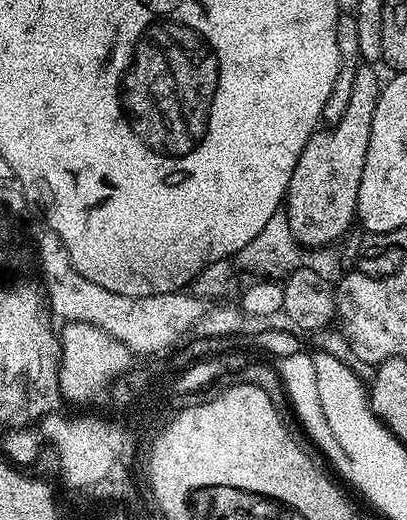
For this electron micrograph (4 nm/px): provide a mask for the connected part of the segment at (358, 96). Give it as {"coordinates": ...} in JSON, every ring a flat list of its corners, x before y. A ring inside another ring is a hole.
{"coordinates":[[360,64,355,70,349,107,337,123,320,128,305,143,305,151,293,167,285,198,289,228,300,246,319,249,322,245,342,242,356,224,357,191,361,187,361,171,365,171,365,155,369,151,369,135,373,127,373,111,381,88,381,80,372,66]]}

